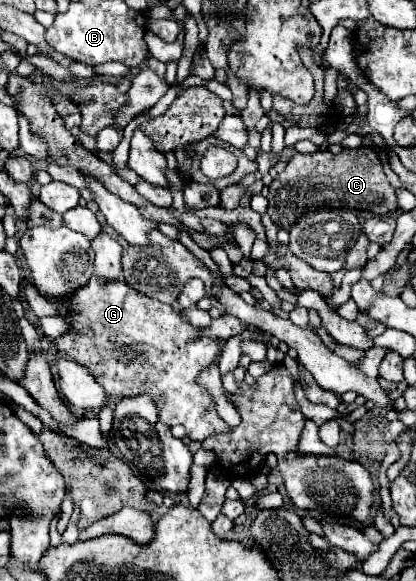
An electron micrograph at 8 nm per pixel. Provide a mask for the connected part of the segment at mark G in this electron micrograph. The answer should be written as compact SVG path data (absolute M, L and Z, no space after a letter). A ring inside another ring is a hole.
M91 276L89 282L61 300L51 300L61 304L67 314L63 316L71 324L69 332L55 340L57 350L67 358L85 364L97 378L103 382L103 388L115 398L133 398L147 394L159 408L159 422L167 426L181 424L187 430L191 440L205 440L211 434L221 434L231 430L217 414L213 396L207 388L197 384L197 376L209 366L219 362L223 346L227 340L217 336L207 336L201 326L193 326L179 310L169 304L163 304L155 298L139 294L123 280L99 280Z

